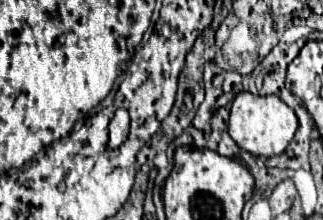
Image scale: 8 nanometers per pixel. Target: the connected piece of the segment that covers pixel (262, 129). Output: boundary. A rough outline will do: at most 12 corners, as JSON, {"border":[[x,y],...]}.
{"border":[[241,92],[229,136],[253,156],[279,156],[297,132],[277,96]]}

